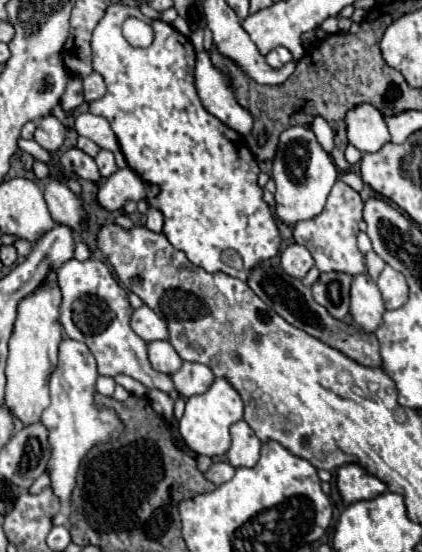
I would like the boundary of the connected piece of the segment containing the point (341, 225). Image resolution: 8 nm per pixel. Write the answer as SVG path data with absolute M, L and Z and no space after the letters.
M337 180L327 196L327 204L323 212L311 220L303 220L299 224L293 224L293 240L301 246L305 246L315 266L321 272L347 272L347 274L363 274L365 272L365 258L357 248L357 234L359 234L359 222L363 214L363 200L359 192L355 192L345 182Z

